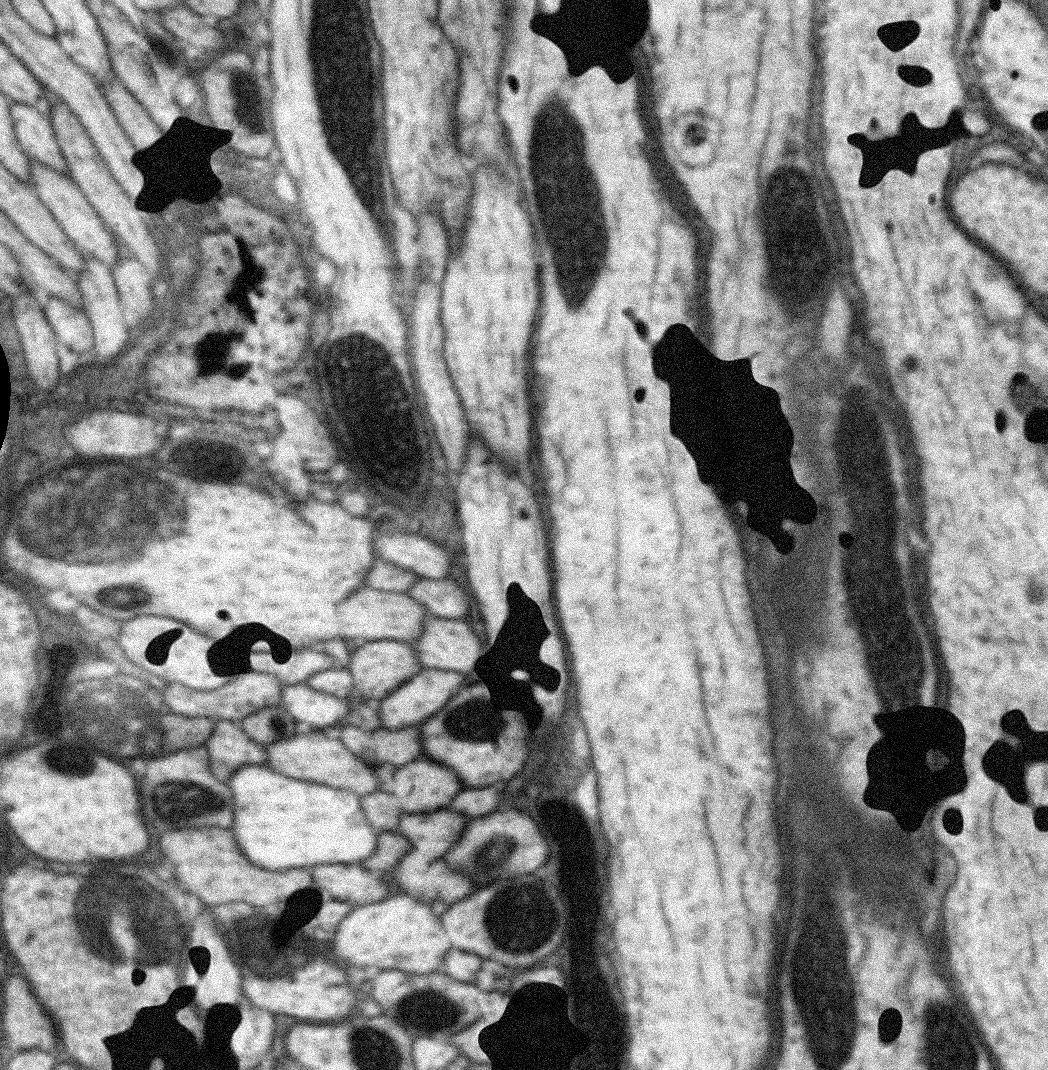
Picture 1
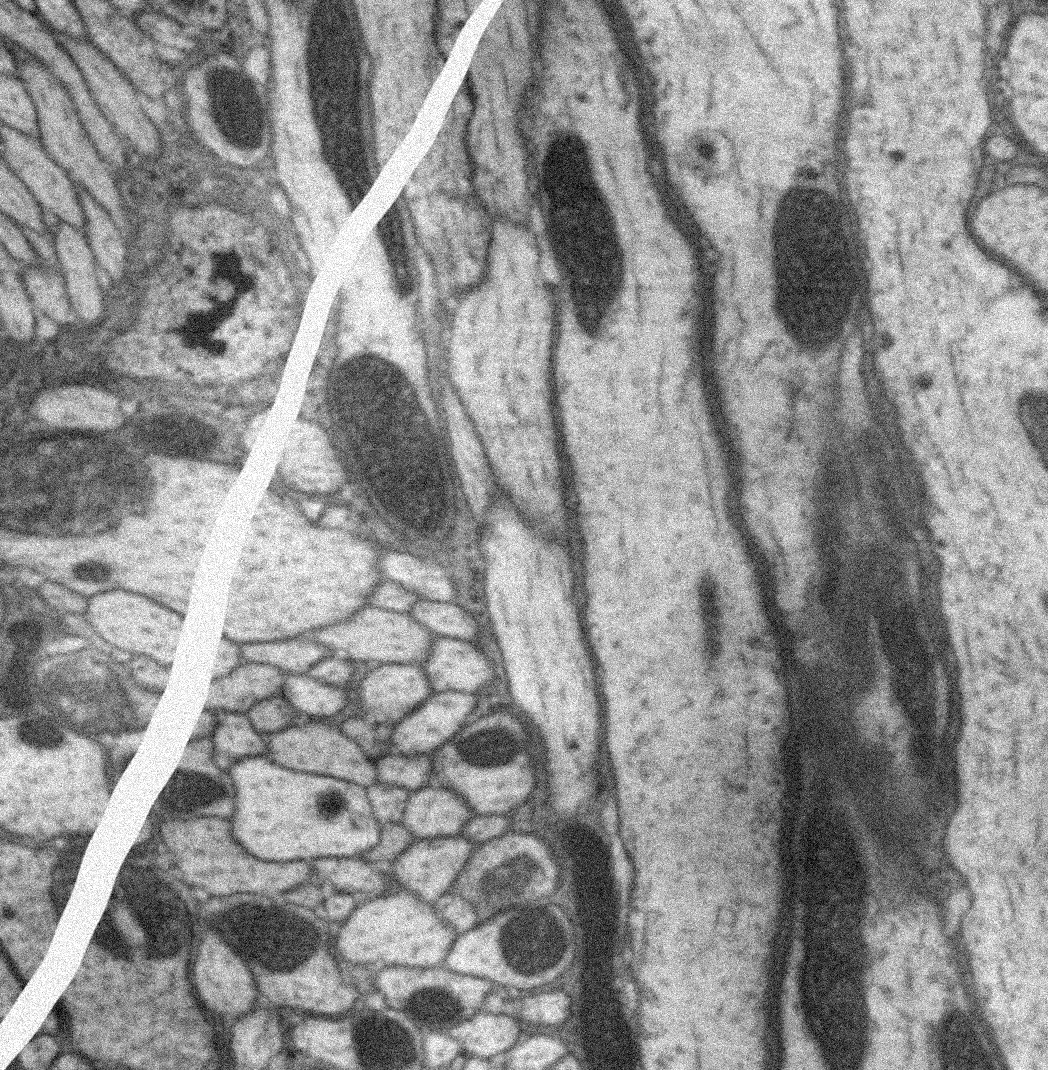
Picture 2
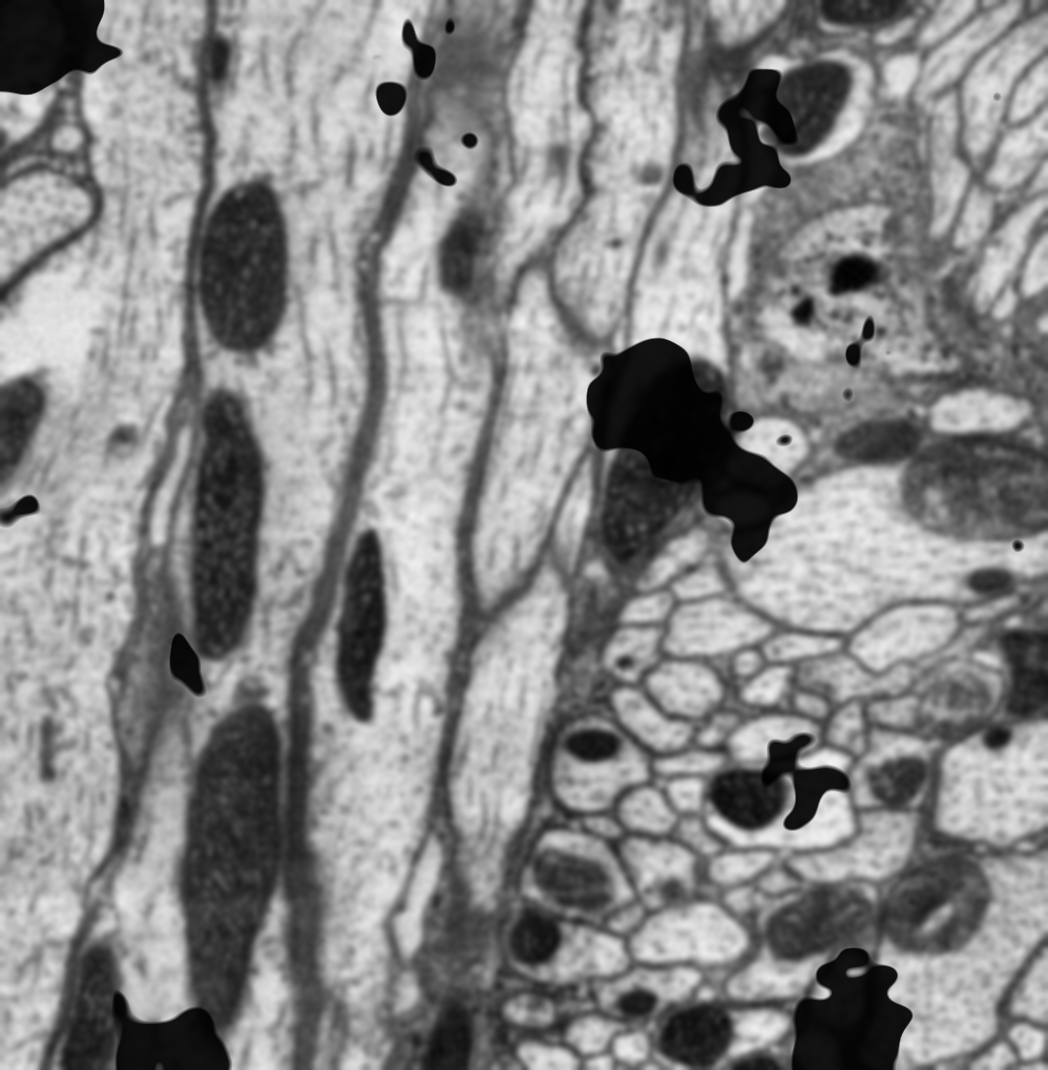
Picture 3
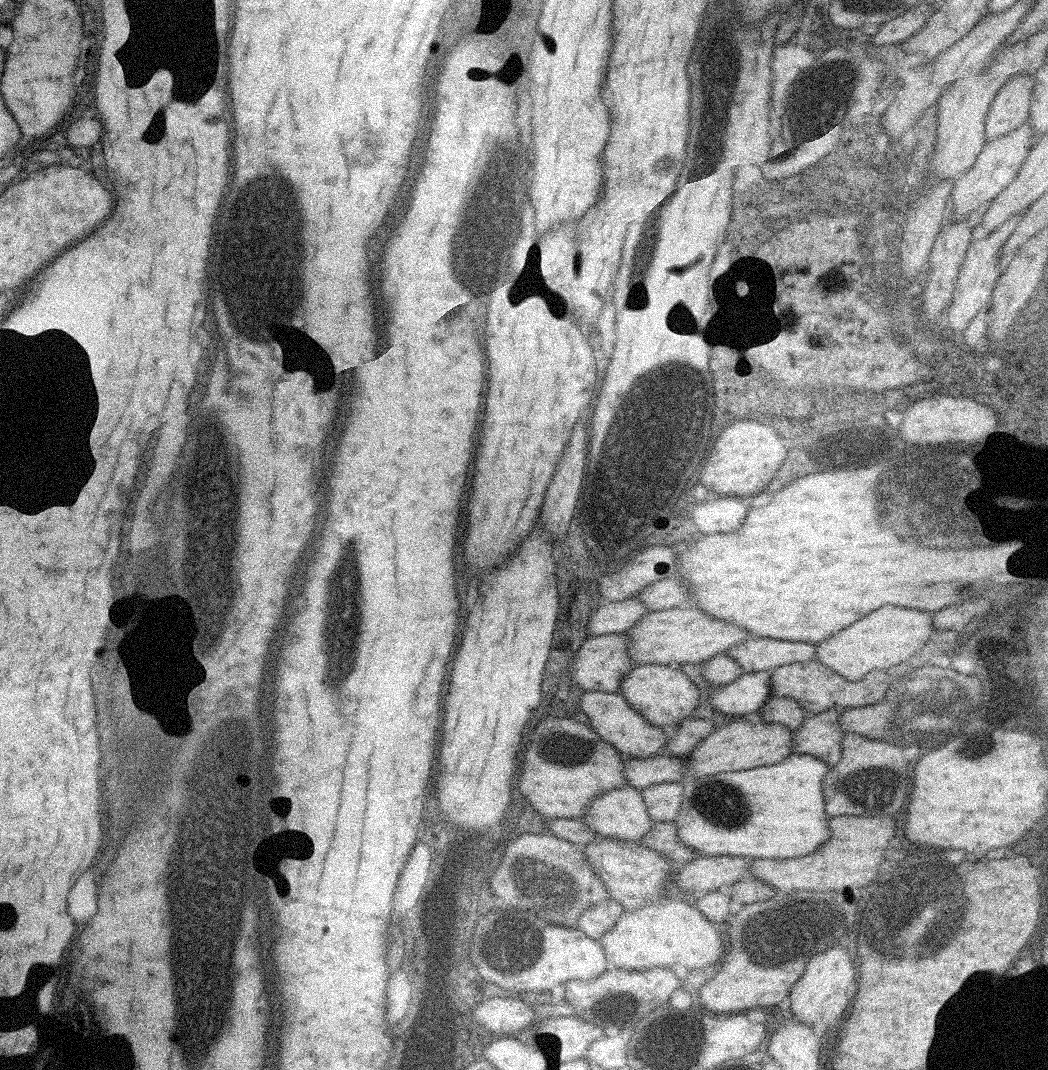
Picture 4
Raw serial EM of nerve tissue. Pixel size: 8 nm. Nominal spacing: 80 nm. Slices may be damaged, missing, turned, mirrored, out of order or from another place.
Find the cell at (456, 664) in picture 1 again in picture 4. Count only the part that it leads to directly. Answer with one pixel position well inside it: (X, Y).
(599, 666)

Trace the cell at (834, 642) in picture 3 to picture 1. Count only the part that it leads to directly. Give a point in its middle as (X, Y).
(293, 667)

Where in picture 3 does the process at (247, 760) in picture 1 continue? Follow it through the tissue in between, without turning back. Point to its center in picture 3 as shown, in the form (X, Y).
(847, 727)

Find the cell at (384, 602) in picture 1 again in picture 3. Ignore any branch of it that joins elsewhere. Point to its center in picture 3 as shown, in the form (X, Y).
(718, 626)

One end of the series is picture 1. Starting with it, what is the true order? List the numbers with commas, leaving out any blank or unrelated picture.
1, 2, 4, 3

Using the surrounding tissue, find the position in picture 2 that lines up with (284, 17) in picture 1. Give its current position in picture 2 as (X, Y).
(276, 27)

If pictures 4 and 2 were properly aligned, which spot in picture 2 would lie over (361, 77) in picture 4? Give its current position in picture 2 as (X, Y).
(708, 86)

